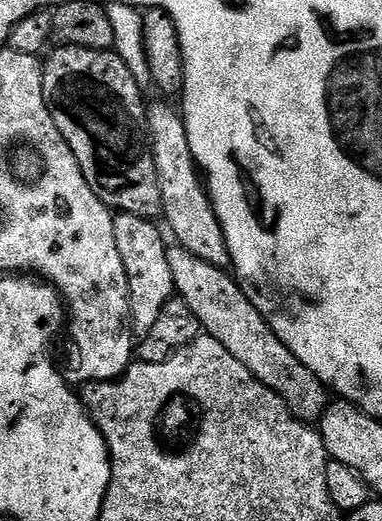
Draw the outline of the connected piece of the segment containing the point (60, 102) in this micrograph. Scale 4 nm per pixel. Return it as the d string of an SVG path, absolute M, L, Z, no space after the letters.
M65 43L57 47L59 49L50 58L45 58L42 66L44 103L60 135L64 135L68 147L72 147L72 155L76 155L76 163L80 163L80 171L84 171L88 187L96 191L98 198L111 211L147 219L161 218L160 183L156 179L156 163L150 146L150 128L146 122L148 101L142 98L144 89L114 49L89 49Z

